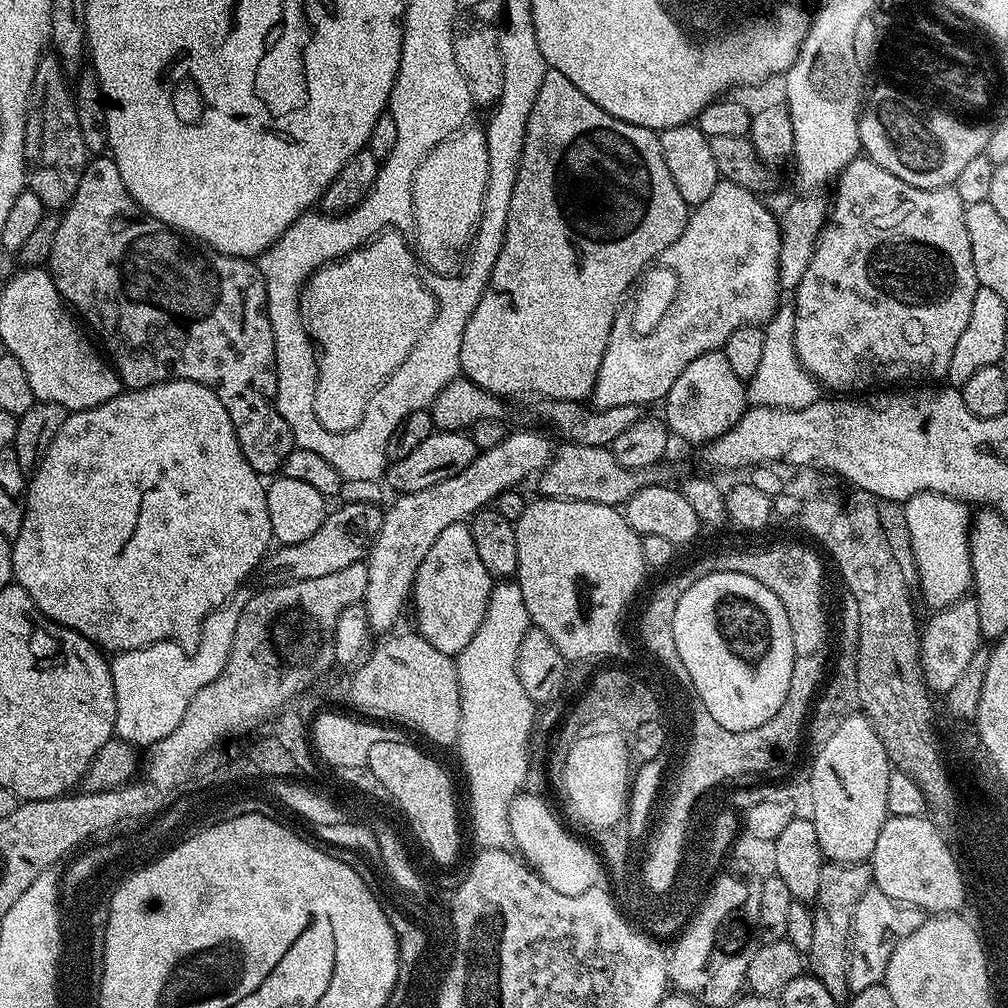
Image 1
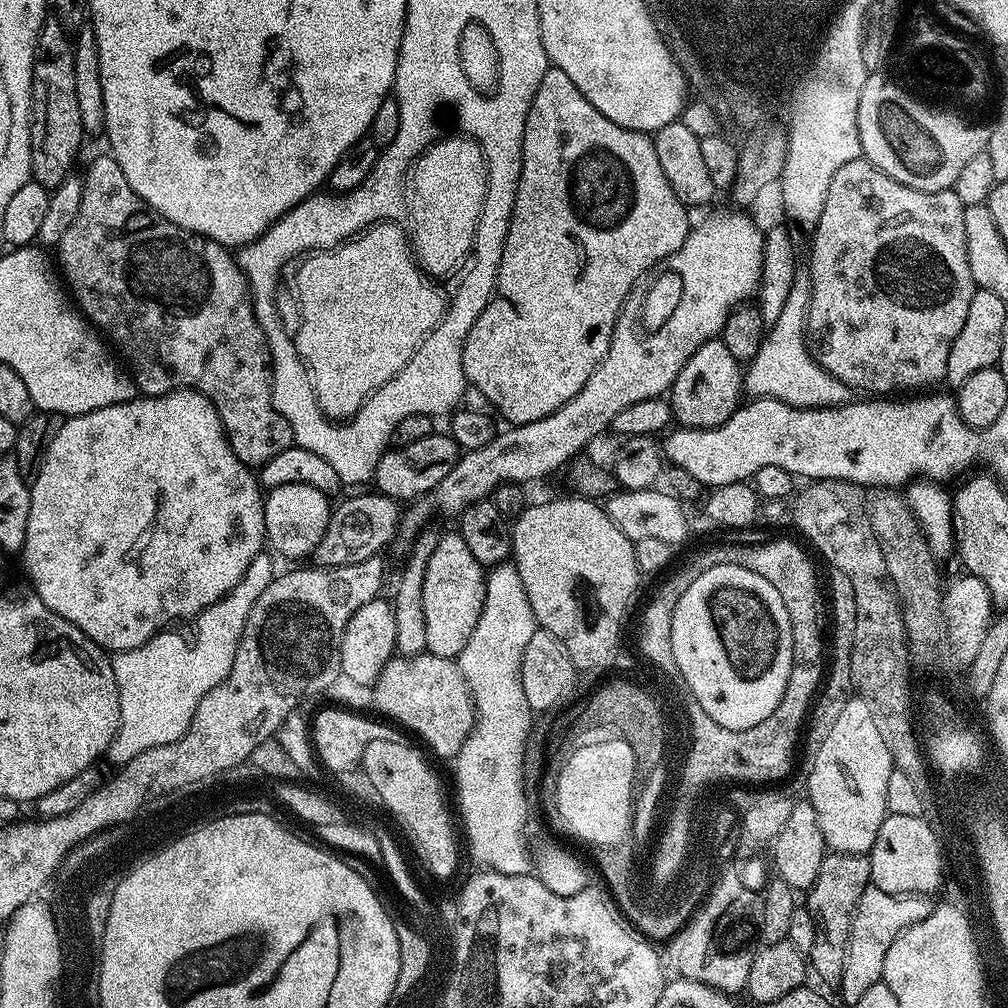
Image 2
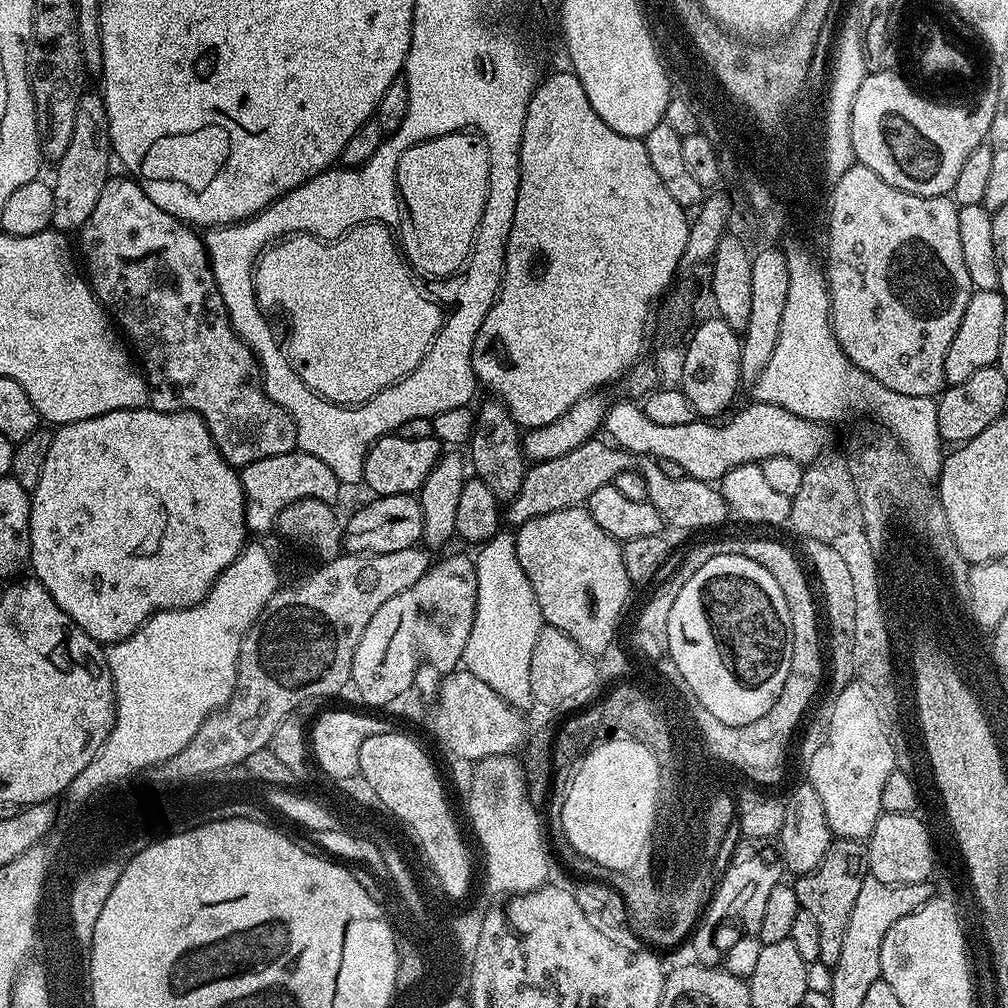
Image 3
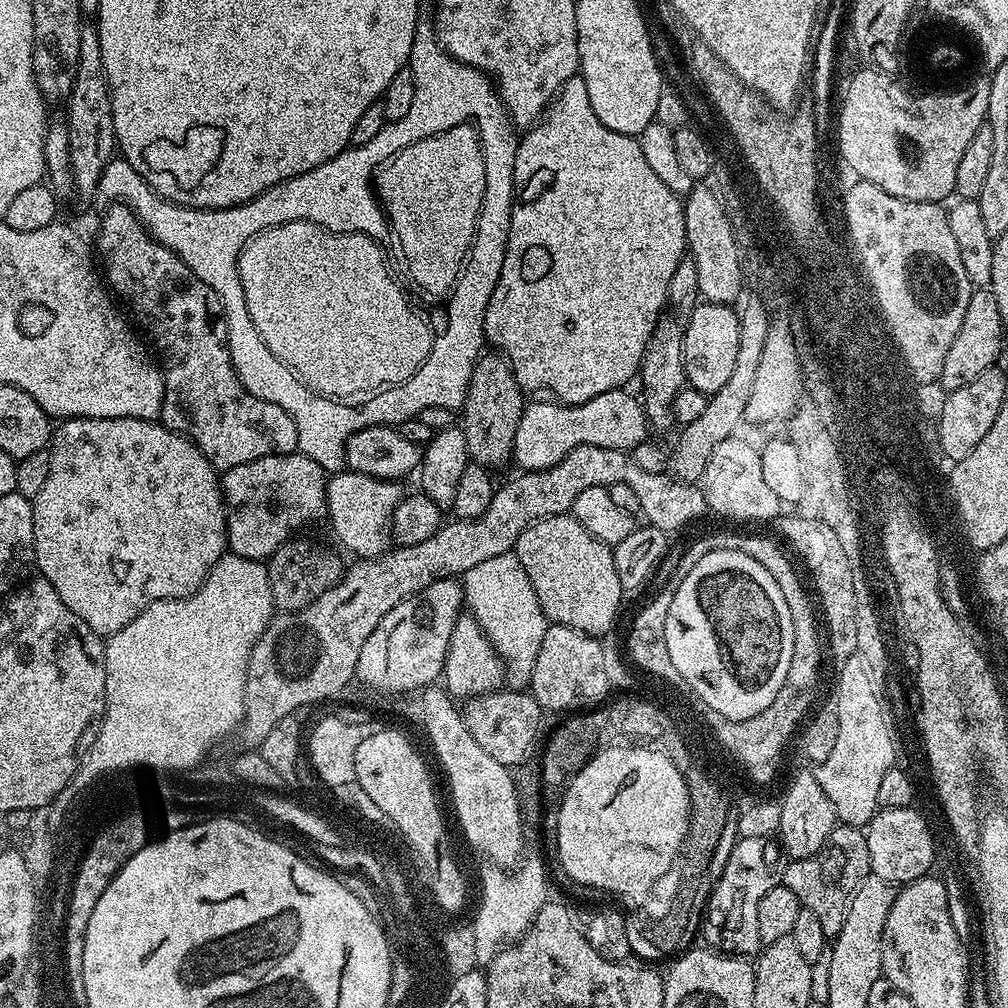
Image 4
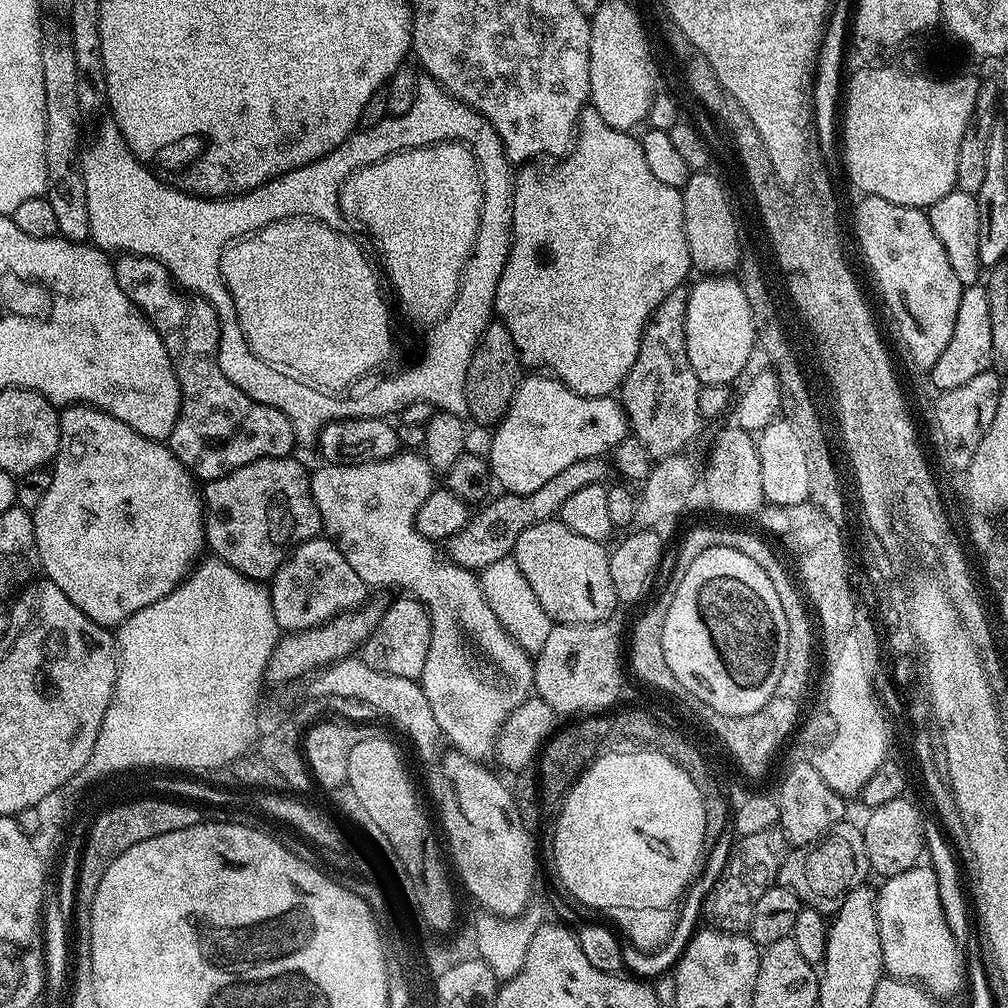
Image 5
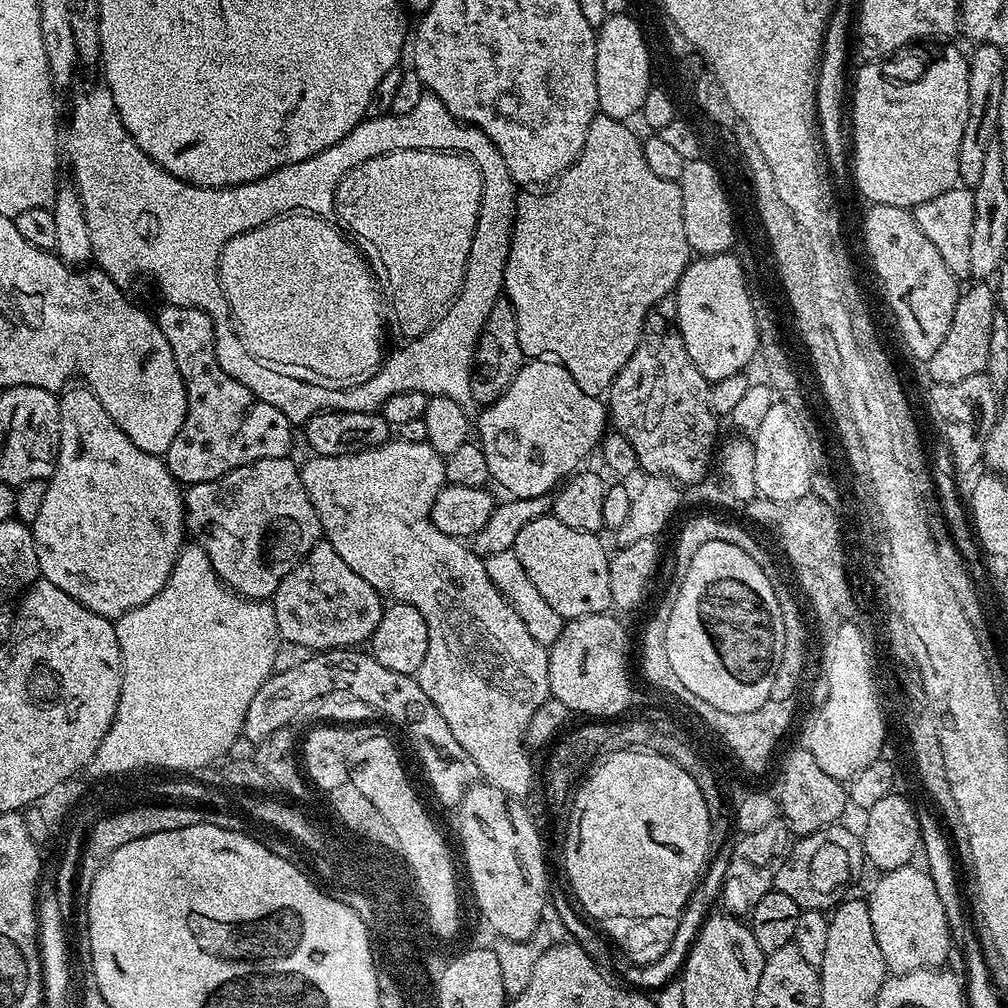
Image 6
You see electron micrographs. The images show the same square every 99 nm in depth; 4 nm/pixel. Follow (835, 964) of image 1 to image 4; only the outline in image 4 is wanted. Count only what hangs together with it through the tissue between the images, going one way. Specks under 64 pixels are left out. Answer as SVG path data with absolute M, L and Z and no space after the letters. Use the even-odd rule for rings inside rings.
M837 823L818 854L810 854L810 858L788 860L783 865L782 882L790 890L794 890L802 908L815 914L823 932L829 938L834 938L846 922L848 907L858 886L869 876L871 870L870 846L865 829Z

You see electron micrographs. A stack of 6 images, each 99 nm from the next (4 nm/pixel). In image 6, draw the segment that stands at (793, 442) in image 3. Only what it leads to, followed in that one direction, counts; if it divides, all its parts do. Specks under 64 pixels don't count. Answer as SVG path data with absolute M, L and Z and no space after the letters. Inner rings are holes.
M532 358L525 362L508 389L481 412L484 413L480 416L478 443L486 454L486 466L490 466L492 480L500 483L509 497L518 500L548 496L561 481L573 475L583 465L580 463L591 452L593 455L597 451L610 420L605 401L599 396L586 394L586 390L574 382L570 370L551 358Z

